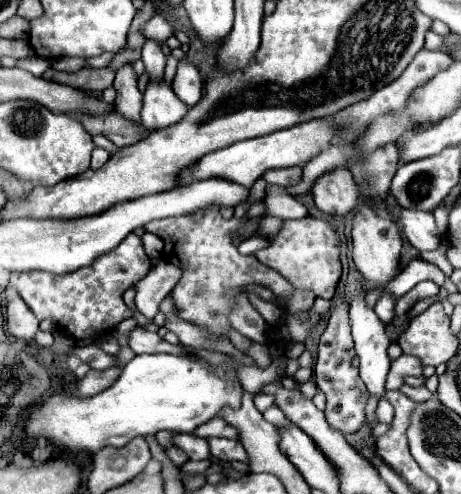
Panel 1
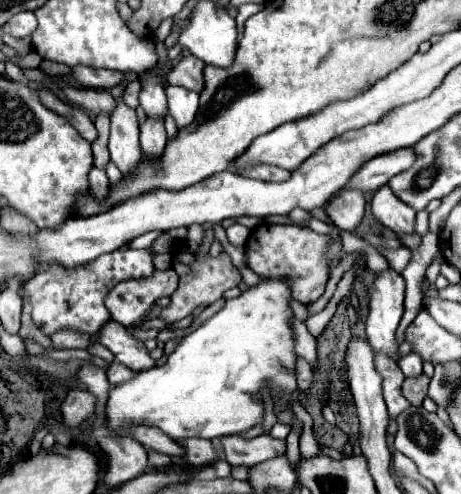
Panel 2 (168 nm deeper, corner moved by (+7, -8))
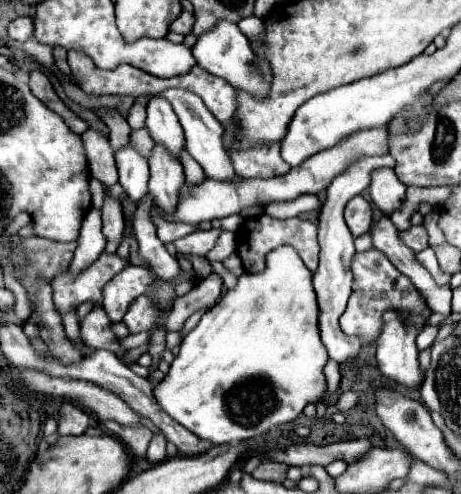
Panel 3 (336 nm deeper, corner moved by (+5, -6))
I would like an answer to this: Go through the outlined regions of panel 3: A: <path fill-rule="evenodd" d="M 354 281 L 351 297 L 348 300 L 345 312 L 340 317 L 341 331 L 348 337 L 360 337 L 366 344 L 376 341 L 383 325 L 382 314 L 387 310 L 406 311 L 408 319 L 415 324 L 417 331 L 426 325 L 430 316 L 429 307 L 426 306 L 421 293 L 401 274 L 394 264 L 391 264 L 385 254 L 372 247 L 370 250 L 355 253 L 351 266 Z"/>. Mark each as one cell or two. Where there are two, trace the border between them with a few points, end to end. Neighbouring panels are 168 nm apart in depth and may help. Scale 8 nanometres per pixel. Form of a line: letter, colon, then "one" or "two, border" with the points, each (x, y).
A: one

